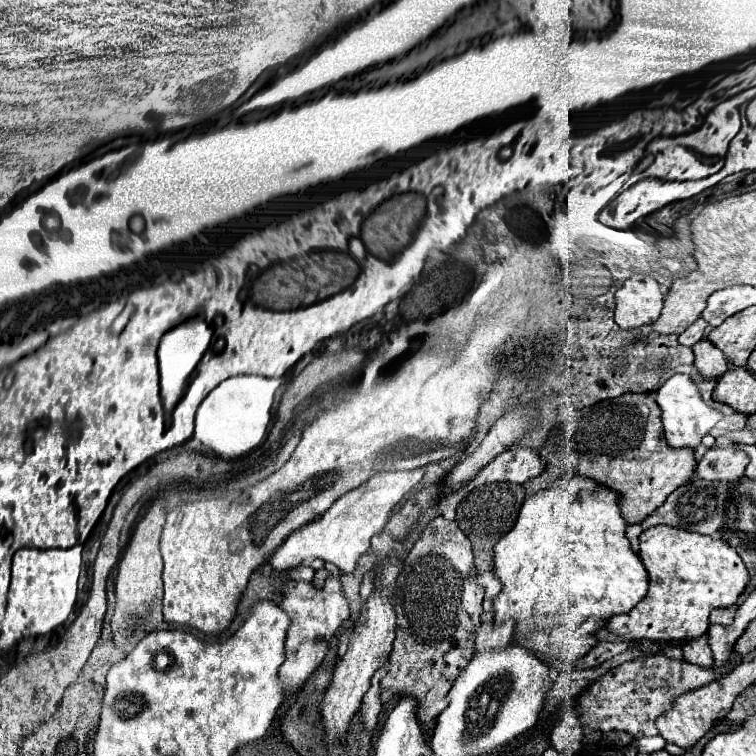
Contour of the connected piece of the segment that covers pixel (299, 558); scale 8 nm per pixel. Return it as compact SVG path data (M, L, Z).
M385 471L371 477L359 489L345 493L333 503L333 507L317 521L297 529L287 537L287 541L271 555L269 563L277 571L285 571L297 565L309 565L313 559L323 559L337 565L343 573L351 573L363 553L371 547L371 537L379 535L391 515L391 509L403 499L403 495L421 481L423 471Z

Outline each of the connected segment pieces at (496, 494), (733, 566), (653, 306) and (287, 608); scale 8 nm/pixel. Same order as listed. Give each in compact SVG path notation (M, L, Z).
M491 483L473 489L459 505L457 505L457 525L461 531L469 537L473 545L473 555L475 555L475 565L479 573L493 571L493 547L495 543L511 531L515 525L515 519L519 515L521 503L525 499L525 489L523 485L513 485L513 483Z
M651 527L639 535L639 555L649 573L649 591L629 613L615 615L607 623L609 631L627 639L697 639L709 629L709 613L715 607L735 605L749 583L747 567L737 551L709 535L677 527Z
M631 275L615 293L615 323L621 329L637 329L657 321L663 309L663 293L651 275Z
M327 577L321 589L305 581L289 581L283 591L281 609L289 615L291 625L287 631L285 663L279 667L279 679L283 683L285 693L297 693L311 677L311 673L323 663L329 651L329 643L335 637L335 631L349 617L349 603L343 595L341 581L335 577Z

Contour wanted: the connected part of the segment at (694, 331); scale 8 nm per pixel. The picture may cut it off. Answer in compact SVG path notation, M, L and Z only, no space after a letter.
M699 317L691 327L687 327L687 329L677 337L677 341L679 341L681 345L685 345L685 347L693 347L697 341L701 341L701 339L705 337L705 329L707 329L707 321Z

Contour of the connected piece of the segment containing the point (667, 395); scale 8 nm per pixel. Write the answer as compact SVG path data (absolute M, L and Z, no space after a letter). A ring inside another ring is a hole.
M671 375L657 391L655 401L661 409L661 423L665 429L665 441L673 449L681 449L681 447L695 449L701 443L703 435L707 435L709 429L723 417L719 411L705 405L705 401L699 395L697 385L693 383L693 379L689 375Z

